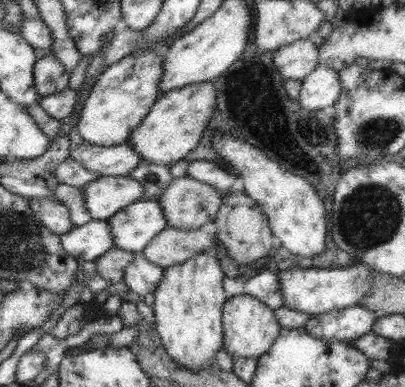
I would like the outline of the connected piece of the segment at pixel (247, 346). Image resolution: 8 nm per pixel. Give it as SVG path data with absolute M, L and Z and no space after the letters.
M243 294L226 299L222 308L224 323L224 350L232 358L244 357L261 360L264 353L270 350L274 340L280 336L282 325L274 313L274 309L262 303L252 295Z

